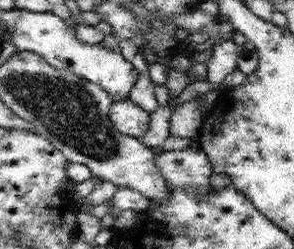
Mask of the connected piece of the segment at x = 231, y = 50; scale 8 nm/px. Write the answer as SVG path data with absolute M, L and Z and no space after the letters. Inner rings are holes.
M233 39L217 44L206 65L209 74L207 81L221 85L227 75L238 67L238 45Z

